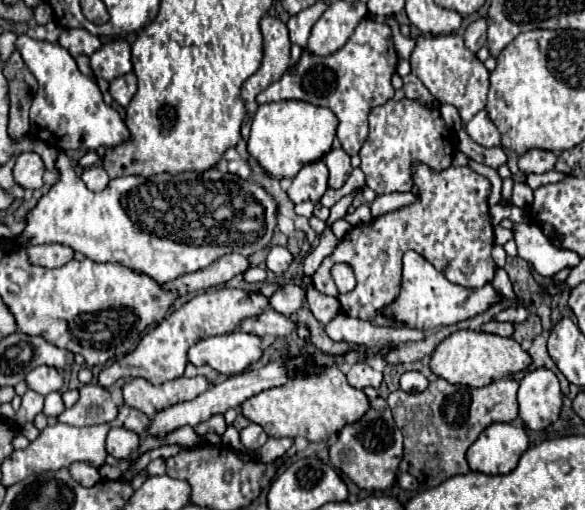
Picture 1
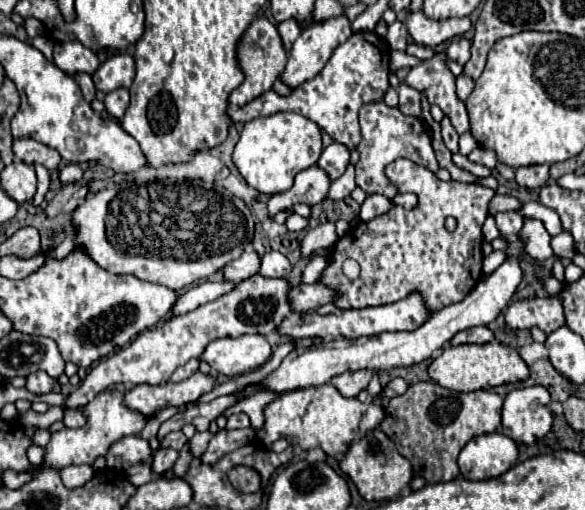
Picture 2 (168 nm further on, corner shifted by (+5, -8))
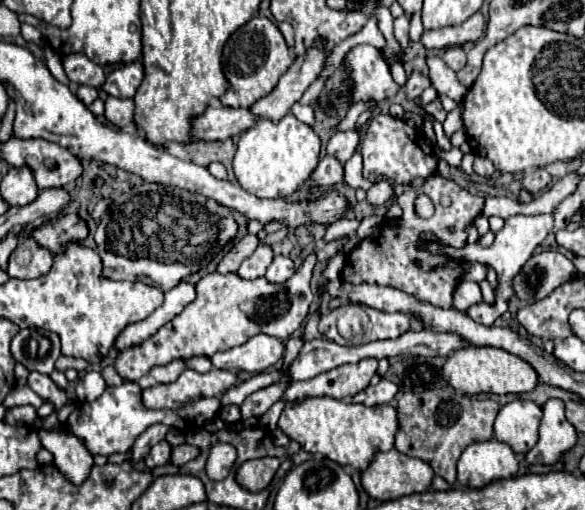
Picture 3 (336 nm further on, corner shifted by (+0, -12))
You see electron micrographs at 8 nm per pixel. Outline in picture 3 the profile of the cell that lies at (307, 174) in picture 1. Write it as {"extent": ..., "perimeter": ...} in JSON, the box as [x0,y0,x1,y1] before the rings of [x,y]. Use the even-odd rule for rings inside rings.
{"extent":[312,154,344,188],"perimeter":[[[326,154],[318,162],[312,174],[312,180],[322,188],[332,188],[334,184],[342,182],[342,178],[344,178],[344,164],[336,156],[330,156],[330,154]]]}

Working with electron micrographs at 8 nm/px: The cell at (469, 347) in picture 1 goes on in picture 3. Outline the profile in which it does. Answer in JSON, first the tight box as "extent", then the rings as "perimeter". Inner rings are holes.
{"extent":[444,346,538,394],"perimeter":[[[466,346],[456,350],[444,364],[444,380],[464,394],[522,394],[532,392],[538,384],[536,370],[522,358],[500,348]]]}

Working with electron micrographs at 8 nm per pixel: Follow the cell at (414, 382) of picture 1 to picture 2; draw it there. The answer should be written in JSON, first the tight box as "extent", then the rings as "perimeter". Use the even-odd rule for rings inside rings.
{"extent":[383,378,409,398],"perimeter":[[[393,378],[393,380],[385,386],[385,392],[383,392],[383,394],[385,394],[387,398],[395,398],[395,396],[405,394],[407,388],[409,388],[409,384],[407,384],[403,378]]]}

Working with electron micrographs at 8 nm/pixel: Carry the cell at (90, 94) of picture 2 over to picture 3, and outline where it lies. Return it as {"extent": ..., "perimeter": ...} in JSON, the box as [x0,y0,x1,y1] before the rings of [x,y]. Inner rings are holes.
{"extent":[76,85,99,106],"perimeter":[[[84,85],[78,87],[76,95],[86,106],[92,104],[99,97],[98,89]]]}

